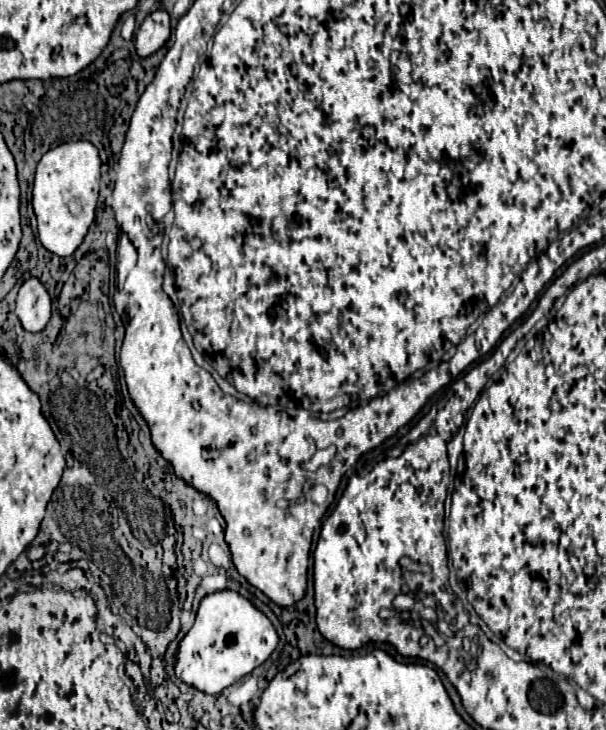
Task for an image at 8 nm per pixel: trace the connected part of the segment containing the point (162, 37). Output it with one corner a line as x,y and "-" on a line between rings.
155,10
153,14
149,14
139,30
135,32
135,48
137,48
137,56
147,58
151,54
155,54
159,48
165,46
165,42
169,40
171,34
171,26
169,26
169,14
165,10

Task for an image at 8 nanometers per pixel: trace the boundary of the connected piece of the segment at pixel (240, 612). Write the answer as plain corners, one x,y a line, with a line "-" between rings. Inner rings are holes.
221,590
203,598
195,624
179,644
175,672
189,686
207,694
219,694
253,668
261,666
277,648
279,636
269,618
247,598
233,590

